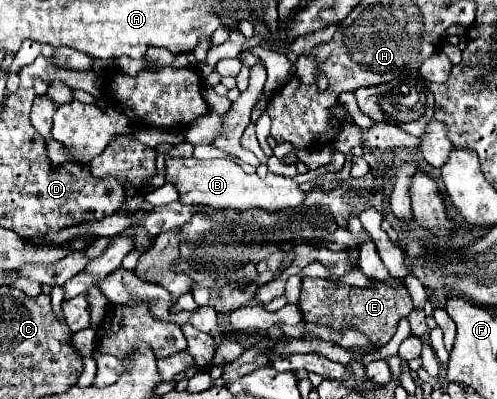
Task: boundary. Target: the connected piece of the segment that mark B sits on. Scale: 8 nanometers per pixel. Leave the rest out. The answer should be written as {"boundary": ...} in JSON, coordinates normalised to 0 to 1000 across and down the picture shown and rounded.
{"boundary":[[[336,393],[332,398],[336,439],[332,449],[360,479],[360,504],[368,514],[416,514],[416,519],[469,519],[469,524],[501,524],[525,519],[537,529],[561,529],[569,519],[606,519],[614,484],[586,444],[537,434],[529,449],[509,434],[497,439],[477,409],[461,398],[392,398],[392,393]]]}

